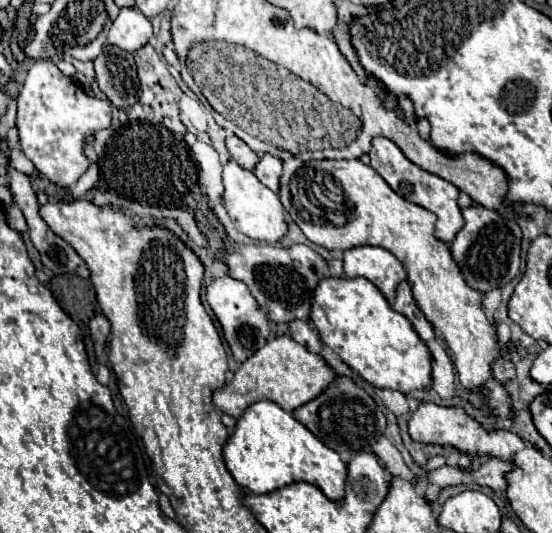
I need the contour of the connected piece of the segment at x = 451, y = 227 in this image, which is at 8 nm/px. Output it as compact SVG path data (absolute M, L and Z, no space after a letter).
M375 137L373 139L373 147L369 151L369 157L371 157L371 167L389 183L389 187L397 195L401 195L403 199L407 199L407 201L411 201L411 203L415 203L419 207L425 207L427 211L431 211L431 213L437 215L437 231L435 231L435 237L439 241L443 241L443 243L449 245L455 239L455 235L459 233L459 229L463 227L461 209L457 207L459 189L453 183L449 183L449 181L445 181L445 179L441 179L441 177L437 177L437 175L433 175L429 171L423 171L421 167L413 165L401 153L401 149L393 141L389 141L385 137Z

